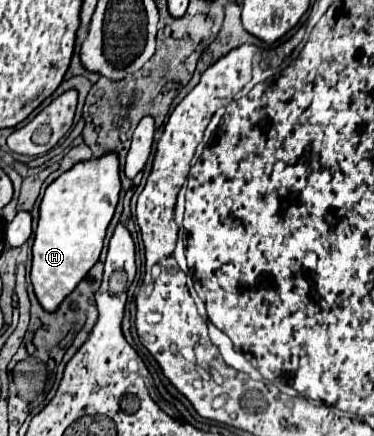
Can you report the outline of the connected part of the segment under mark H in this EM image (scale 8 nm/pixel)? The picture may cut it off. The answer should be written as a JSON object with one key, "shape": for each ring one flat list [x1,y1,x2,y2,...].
{"shape":[[113,150,99,158,75,164,71,170,63,172,47,186,35,228,31,268,33,290,45,310,57,310,63,298,99,260,105,230,115,214,119,190,119,154]]}

